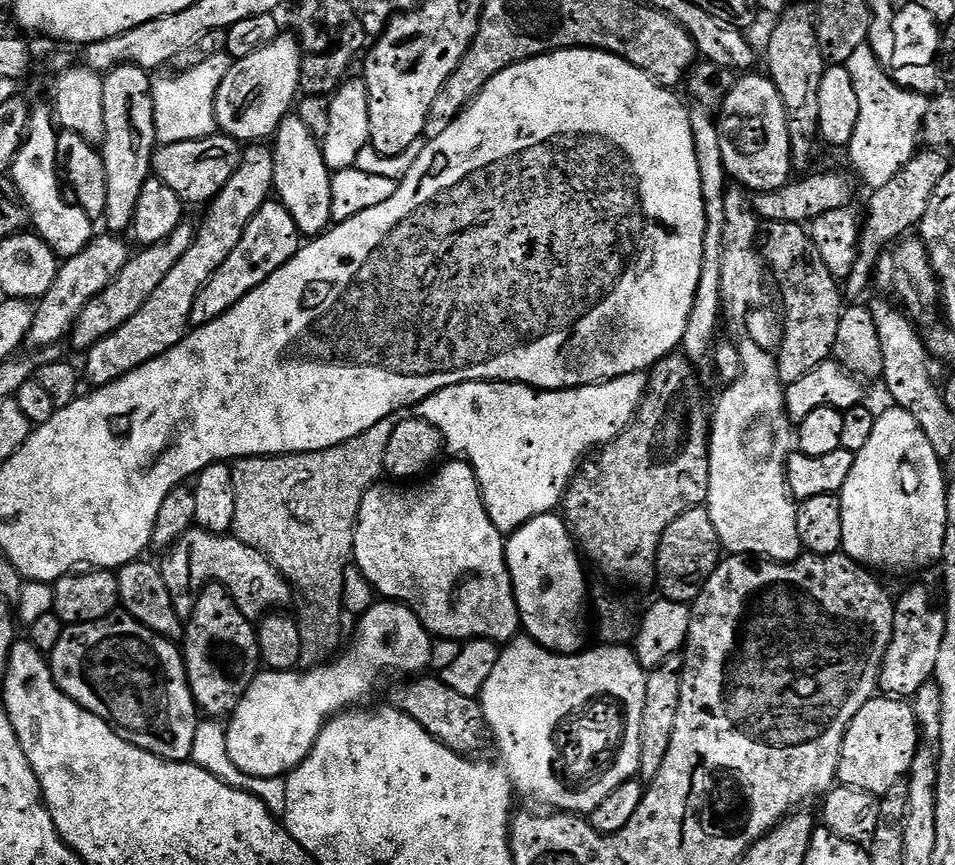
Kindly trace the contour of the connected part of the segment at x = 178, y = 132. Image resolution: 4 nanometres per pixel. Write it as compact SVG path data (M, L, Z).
M225 54L210 58L210 62L202 62L202 66L194 66L194 70L176 72L172 76L164 76L153 79L152 97L156 105L154 114L156 115L156 139L160 144L173 144L174 142L190 142L198 138L217 135L218 125L216 123L216 95L226 78L228 71L232 69L233 59Z

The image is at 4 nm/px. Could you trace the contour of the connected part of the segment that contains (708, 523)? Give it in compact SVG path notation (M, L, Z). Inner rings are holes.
M707 507L686 510L660 536L660 549L656 555L656 580L663 599L691 605L702 594L706 582L714 574L722 559L722 545L718 530L710 518Z

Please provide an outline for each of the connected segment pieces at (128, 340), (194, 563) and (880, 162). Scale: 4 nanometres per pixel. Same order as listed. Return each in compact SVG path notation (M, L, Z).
M256 142L244 148L244 158L238 166L238 170L234 172L234 178L230 178L230 182L226 182L226 186L222 186L220 193L207 205L208 217L205 218L201 230L199 228L195 233L190 250L186 250L186 254L179 260L178 266L174 266L174 270L170 270L170 274L166 274L166 278L162 278L162 286L158 286L158 290L154 290L154 294L150 294L150 302L146 302L146 306L142 306L142 310L138 310L138 314L134 314L134 318L130 318L130 322L126 322L121 328L114 330L114 334L110 334L105 340L100 340L95 346L87 349L88 372L86 368L86 376L87 379L89 376L93 380L93 385L113 384L114 381L120 380L136 368L142 367L146 362L166 354L179 340L183 340L188 335L192 324L194 302L198 298L198 294L220 269L222 262L226 262L226 258L230 258L234 246L238 246L238 242L242 242L242 234L248 223L254 218L254 214L258 214L258 210L264 204L269 203L270 197L273 195L276 187L276 158L273 149L271 147L263 148L264 146L263 143Z
M193 526L171 545L172 553L162 567L166 586L170 586L170 594L174 598L174 606L182 618L191 617L196 610L196 598L213 582L219 582L232 593L236 604L246 614L253 614L259 608L264 610L280 610L294 596L294 588L290 581L272 565L266 553L257 548L243 544L232 534L208 532L205 528Z
M875 59L855 64L851 65L850 71L858 90L860 121L854 138L846 146L846 152L853 166L869 184L869 189L875 190L886 186L886 182L890 182L890 178L894 178L894 174L898 174L902 166L906 166L906 162L916 155L916 143L922 140L930 100L927 95L900 87Z

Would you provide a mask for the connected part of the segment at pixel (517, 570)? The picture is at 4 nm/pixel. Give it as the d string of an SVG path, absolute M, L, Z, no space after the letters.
M559 515L539 516L507 537L508 569L520 607L522 628L544 648L575 654L584 644L584 568L567 523Z

